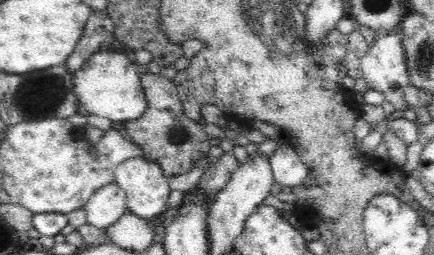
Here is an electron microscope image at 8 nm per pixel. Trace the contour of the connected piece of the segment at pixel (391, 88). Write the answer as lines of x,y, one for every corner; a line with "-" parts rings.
398,23
388,34
376,37
369,44
368,50
360,63
360,70
368,89
384,94
385,100
392,103
396,108
400,108
400,111
402,111
402,106
409,106
404,99
404,93
410,85
410,75
408,74
408,67
406,67
406,55
404,55
402,38
404,38
402,25

